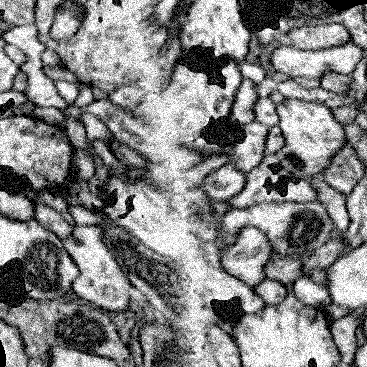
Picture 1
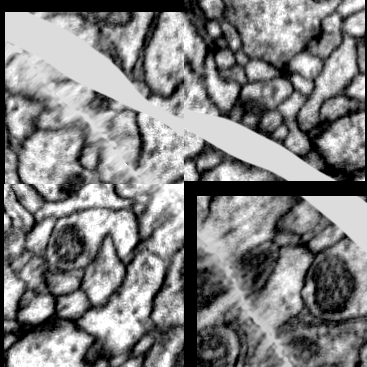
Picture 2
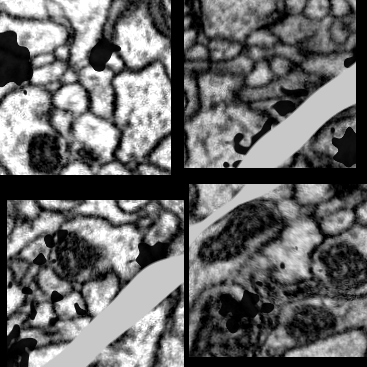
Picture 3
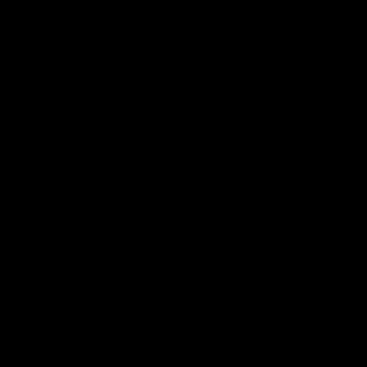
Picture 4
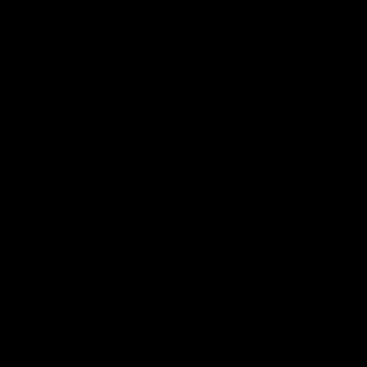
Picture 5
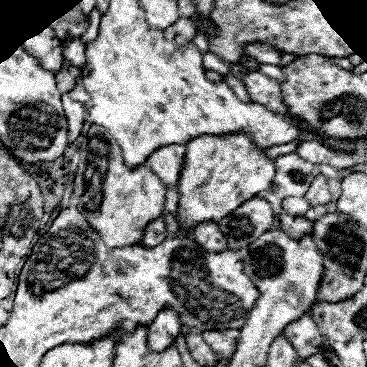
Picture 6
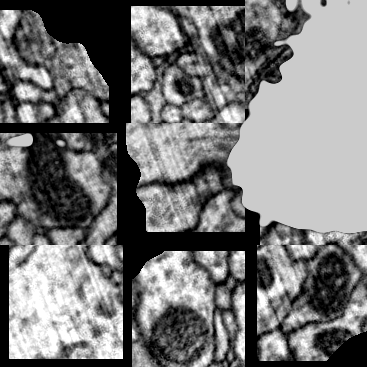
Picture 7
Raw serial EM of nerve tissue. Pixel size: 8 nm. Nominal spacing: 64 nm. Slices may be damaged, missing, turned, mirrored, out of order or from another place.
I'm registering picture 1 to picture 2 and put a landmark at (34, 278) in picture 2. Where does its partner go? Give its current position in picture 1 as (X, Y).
(331, 260)

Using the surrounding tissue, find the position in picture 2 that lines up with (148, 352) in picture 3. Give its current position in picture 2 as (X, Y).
(132, 327)

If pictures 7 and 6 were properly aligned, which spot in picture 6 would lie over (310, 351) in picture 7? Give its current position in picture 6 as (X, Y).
(344, 336)

